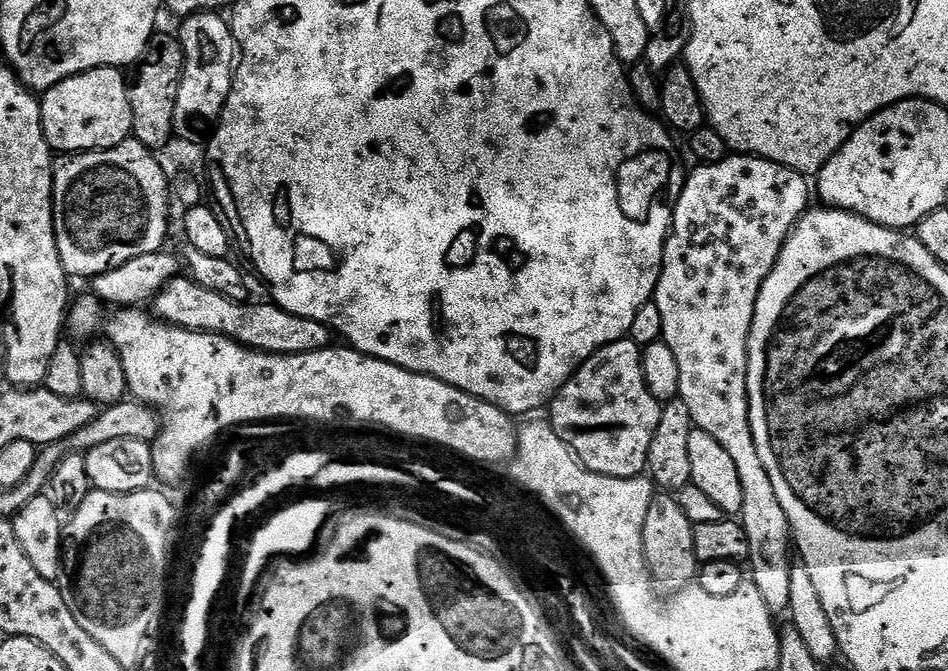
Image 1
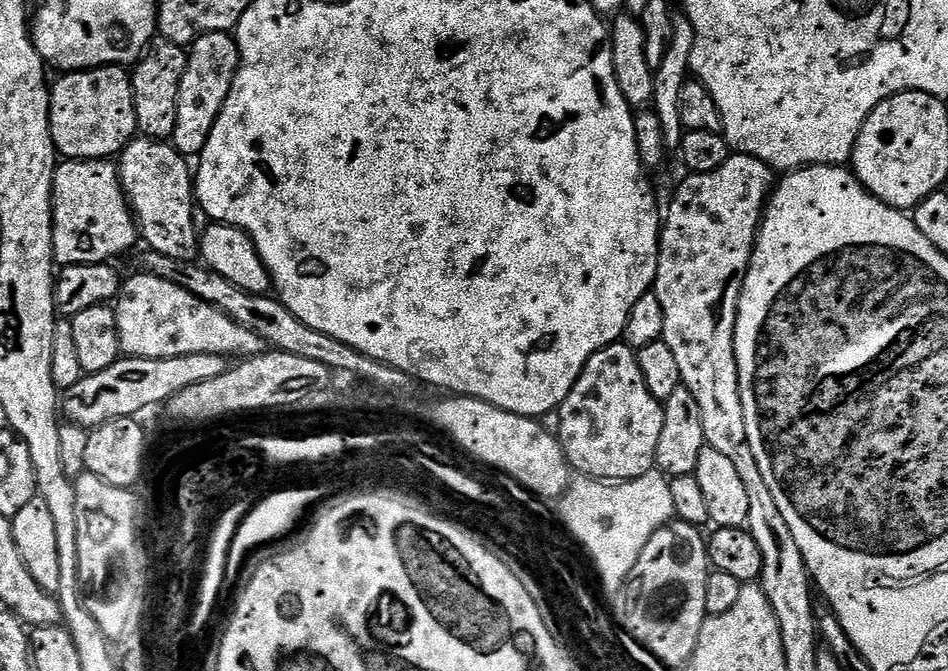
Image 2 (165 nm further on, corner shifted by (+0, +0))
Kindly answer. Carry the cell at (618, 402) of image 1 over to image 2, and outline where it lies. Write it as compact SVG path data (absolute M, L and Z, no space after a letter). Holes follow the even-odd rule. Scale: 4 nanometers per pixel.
M623 342L598 350L560 403L558 439L564 457L579 475L589 480L637 480L656 468L664 406L650 394L636 353L637 349Z

